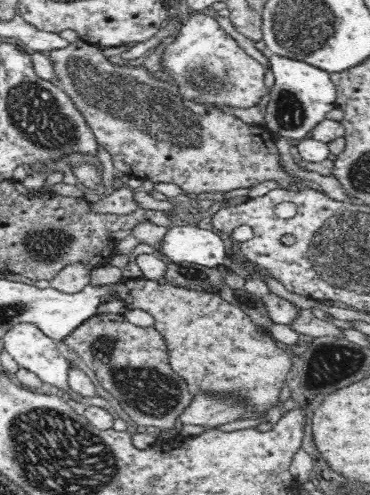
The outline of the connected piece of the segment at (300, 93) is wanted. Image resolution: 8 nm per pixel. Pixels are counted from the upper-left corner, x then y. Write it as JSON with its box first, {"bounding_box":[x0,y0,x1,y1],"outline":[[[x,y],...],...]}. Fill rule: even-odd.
{"bounding_box":[262,53,336,141],"outline":[[[267,53],[270,68],[275,77],[275,84],[270,88],[271,99],[262,110],[266,127],[277,131],[282,137],[300,141],[305,139],[325,119],[325,114],[335,107],[336,86],[330,79],[330,73],[308,62],[293,60]]]}

